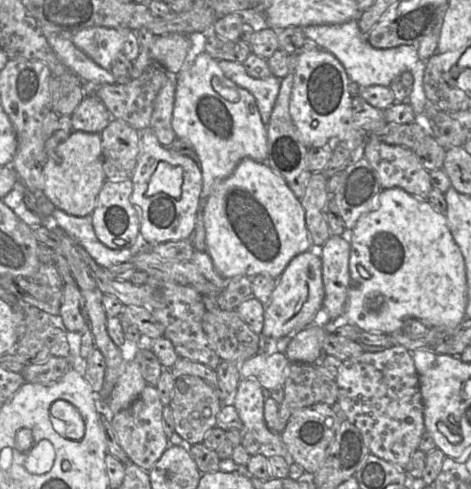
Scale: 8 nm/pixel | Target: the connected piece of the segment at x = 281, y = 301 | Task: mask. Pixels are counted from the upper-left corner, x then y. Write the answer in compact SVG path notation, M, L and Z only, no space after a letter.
M310 249L295 256L277 279L275 288L264 306L261 335L278 340L308 327L322 308L323 299L322 262L317 250Z

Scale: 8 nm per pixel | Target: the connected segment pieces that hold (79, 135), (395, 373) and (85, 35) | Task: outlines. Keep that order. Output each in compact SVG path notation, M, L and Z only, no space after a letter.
M71 131L48 157L42 172L44 175L43 192L56 208L72 216L91 214L98 193L106 180L100 134Z
M392 345L374 353L364 351L343 361L335 380L338 388L337 407L345 419L360 430L370 453L406 470L425 432L423 400L411 353L401 345Z
M101 26L80 30L72 36L74 45L102 68L109 70L118 53L123 49L129 29Z

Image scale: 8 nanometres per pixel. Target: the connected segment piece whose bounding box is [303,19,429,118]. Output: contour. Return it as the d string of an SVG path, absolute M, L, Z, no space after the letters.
M353 19L343 24L312 25L303 28L307 39L314 41L318 47L332 53L344 66L351 82L362 87L381 85L390 87L394 78L409 71L414 77L414 84L407 102L412 106L417 118L422 118L426 102L423 79L426 61L418 55L418 48L411 45L400 45L389 49L374 48L358 26L358 20Z

